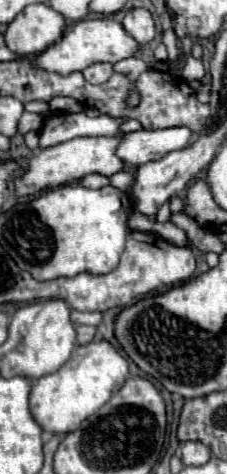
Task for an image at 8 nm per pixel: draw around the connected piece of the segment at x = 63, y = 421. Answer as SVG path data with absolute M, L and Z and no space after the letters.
M92 340L84 346L76 346L70 360L56 372L36 380L30 392L30 410L42 430L54 434L68 434L76 430L88 416L92 416L118 388L122 388L128 376L128 358L122 356L110 342Z

